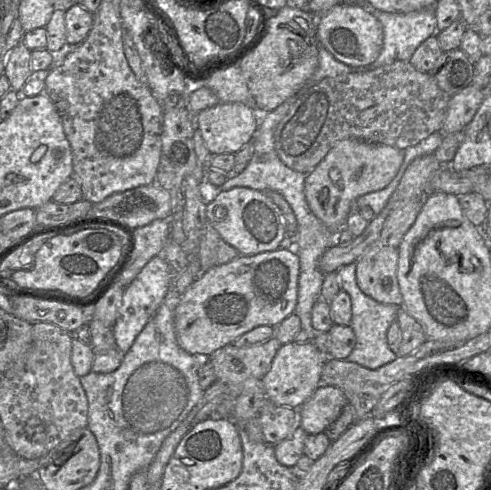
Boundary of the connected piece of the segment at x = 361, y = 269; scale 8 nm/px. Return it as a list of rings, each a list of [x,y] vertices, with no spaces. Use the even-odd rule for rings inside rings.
[[[375,241],[355,264],[356,282],[364,294],[380,303],[402,304],[396,276],[398,248]]]

